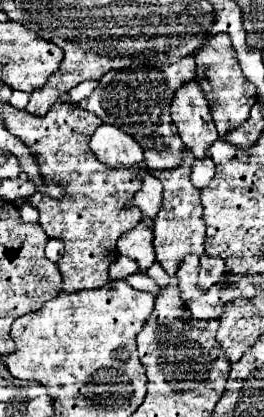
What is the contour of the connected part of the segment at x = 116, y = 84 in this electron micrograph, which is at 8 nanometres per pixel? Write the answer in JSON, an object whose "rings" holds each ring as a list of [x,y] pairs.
{"rings":[[[195,52],[183,56],[179,62],[161,64],[161,68],[139,68],[139,70],[111,70],[101,80],[95,92],[78,103],[79,107],[99,116],[103,122],[123,128],[137,142],[145,142],[147,162],[151,172],[177,168],[183,160],[183,144],[177,128],[173,126],[169,108],[177,88],[195,78]]]}

